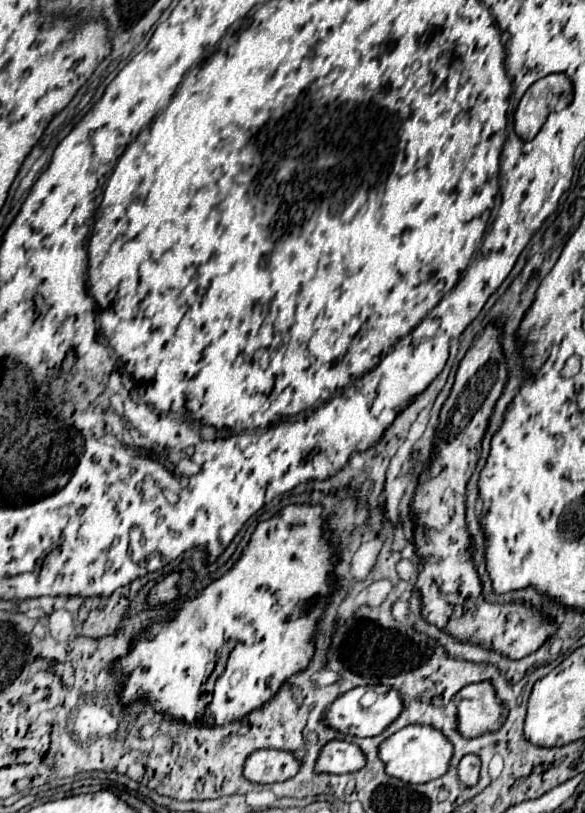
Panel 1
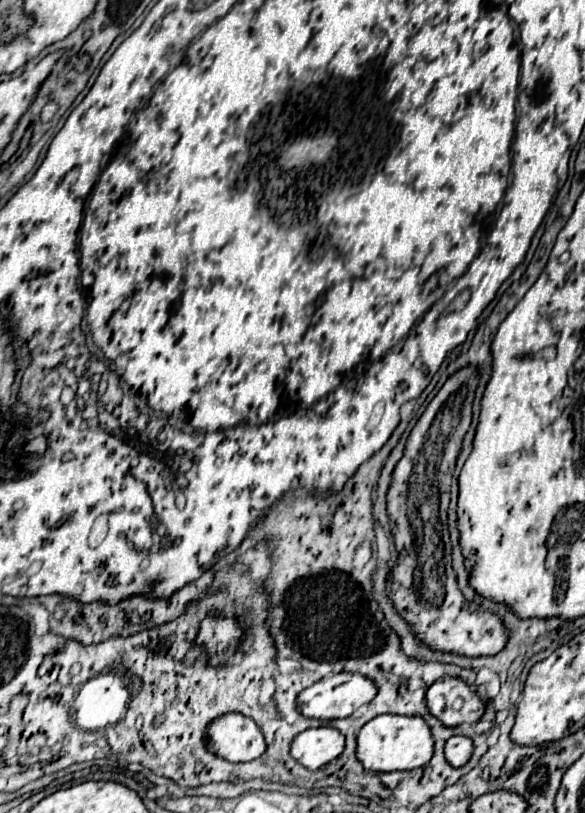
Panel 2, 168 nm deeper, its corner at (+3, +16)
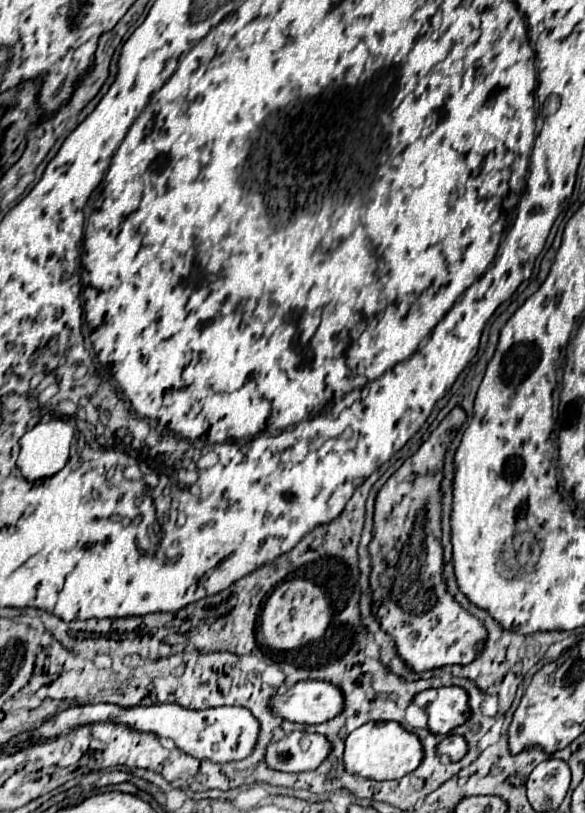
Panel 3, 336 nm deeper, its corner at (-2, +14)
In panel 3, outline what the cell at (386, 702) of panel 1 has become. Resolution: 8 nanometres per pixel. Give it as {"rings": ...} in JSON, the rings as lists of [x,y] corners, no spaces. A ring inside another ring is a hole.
{"rings":[[[305,680],[277,694],[271,704],[273,710],[289,722],[323,724],[345,710],[345,696],[341,688],[331,682]]]}

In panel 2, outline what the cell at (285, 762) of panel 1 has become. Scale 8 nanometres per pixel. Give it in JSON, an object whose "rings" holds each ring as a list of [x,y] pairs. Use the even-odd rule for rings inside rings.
{"rings":[[[228,712],[212,720],[206,728],[206,744],[214,756],[228,762],[250,762],[266,750],[256,722],[240,712]]]}

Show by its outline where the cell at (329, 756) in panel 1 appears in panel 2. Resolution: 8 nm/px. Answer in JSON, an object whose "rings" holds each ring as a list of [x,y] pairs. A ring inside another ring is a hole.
{"rings":[[[330,726],[304,730],[290,744],[292,758],[302,766],[306,766],[308,770],[322,768],[324,764],[338,758],[342,750],[344,750],[344,736]]]}

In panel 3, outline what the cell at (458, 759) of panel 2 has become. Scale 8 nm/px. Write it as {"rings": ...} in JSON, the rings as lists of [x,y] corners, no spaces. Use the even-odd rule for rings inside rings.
{"rings":[[[449,734],[445,740],[441,740],[441,744],[437,746],[439,752],[447,754],[453,762],[459,762],[465,754],[467,754],[467,740],[463,736],[457,736],[457,734]]]}

